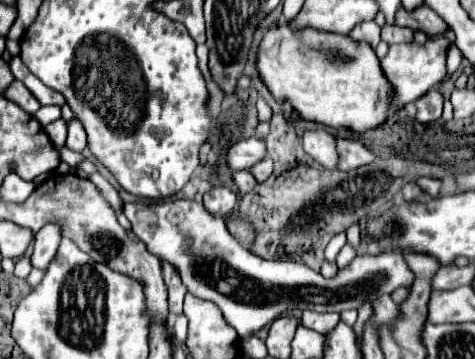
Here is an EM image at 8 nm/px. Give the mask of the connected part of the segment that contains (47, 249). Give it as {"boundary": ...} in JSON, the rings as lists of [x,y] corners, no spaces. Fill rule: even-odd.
{"boundary":[[[56,224],[44,226],[36,234],[36,240],[34,240],[34,252],[30,256],[32,266],[38,268],[38,270],[46,270],[48,264],[52,262],[52,258],[56,256],[56,250],[60,246],[60,240],[62,240],[60,228]]]}

